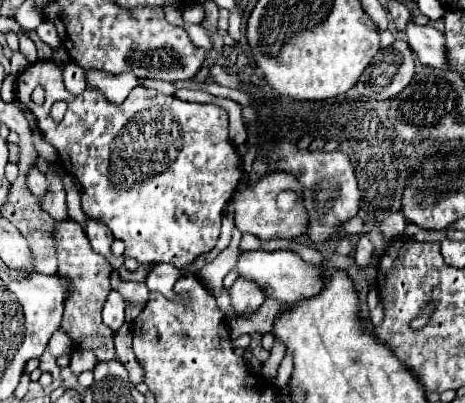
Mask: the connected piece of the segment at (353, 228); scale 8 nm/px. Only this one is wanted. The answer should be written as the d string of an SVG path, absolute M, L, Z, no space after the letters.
M356 216L356 218L352 218L352 220L348 220L342 224L341 233L350 234L350 236L356 236L356 234L362 234L364 232L364 220L360 218L360 216Z

